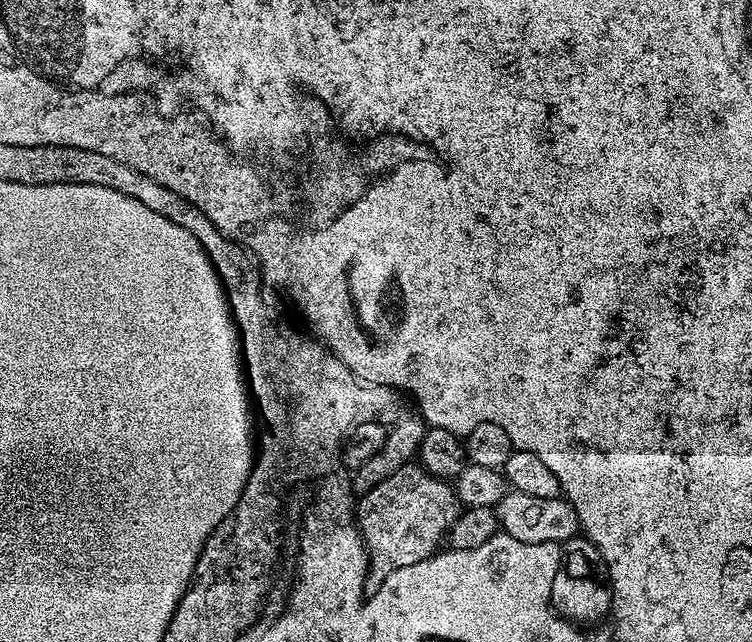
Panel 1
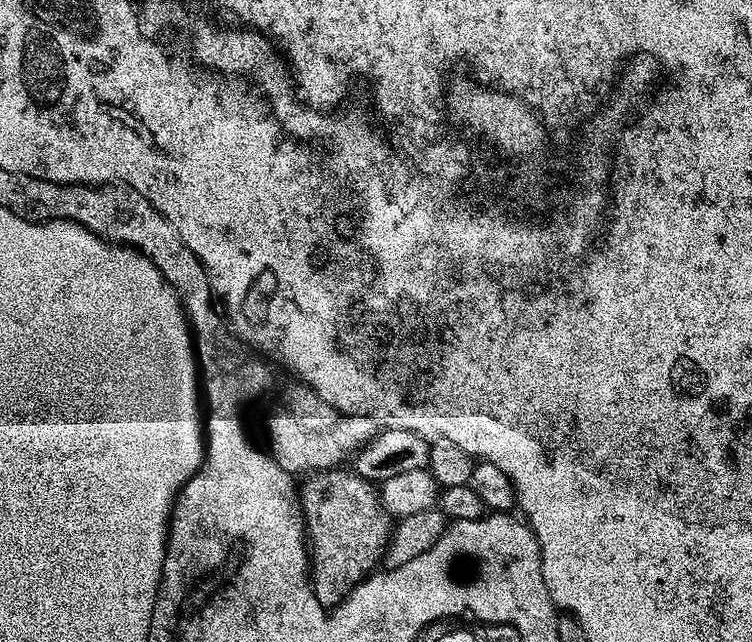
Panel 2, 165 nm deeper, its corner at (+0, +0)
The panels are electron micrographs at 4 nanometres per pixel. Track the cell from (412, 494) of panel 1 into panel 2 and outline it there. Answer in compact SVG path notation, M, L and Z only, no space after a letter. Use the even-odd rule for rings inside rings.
M344 471L313 472L303 477L304 484L302 480L298 488L300 510L307 519L314 555L320 560L315 571L316 592L324 604L340 600L344 588L360 587L381 563L390 535L390 520L380 506L373 481L363 480L355 471Z

